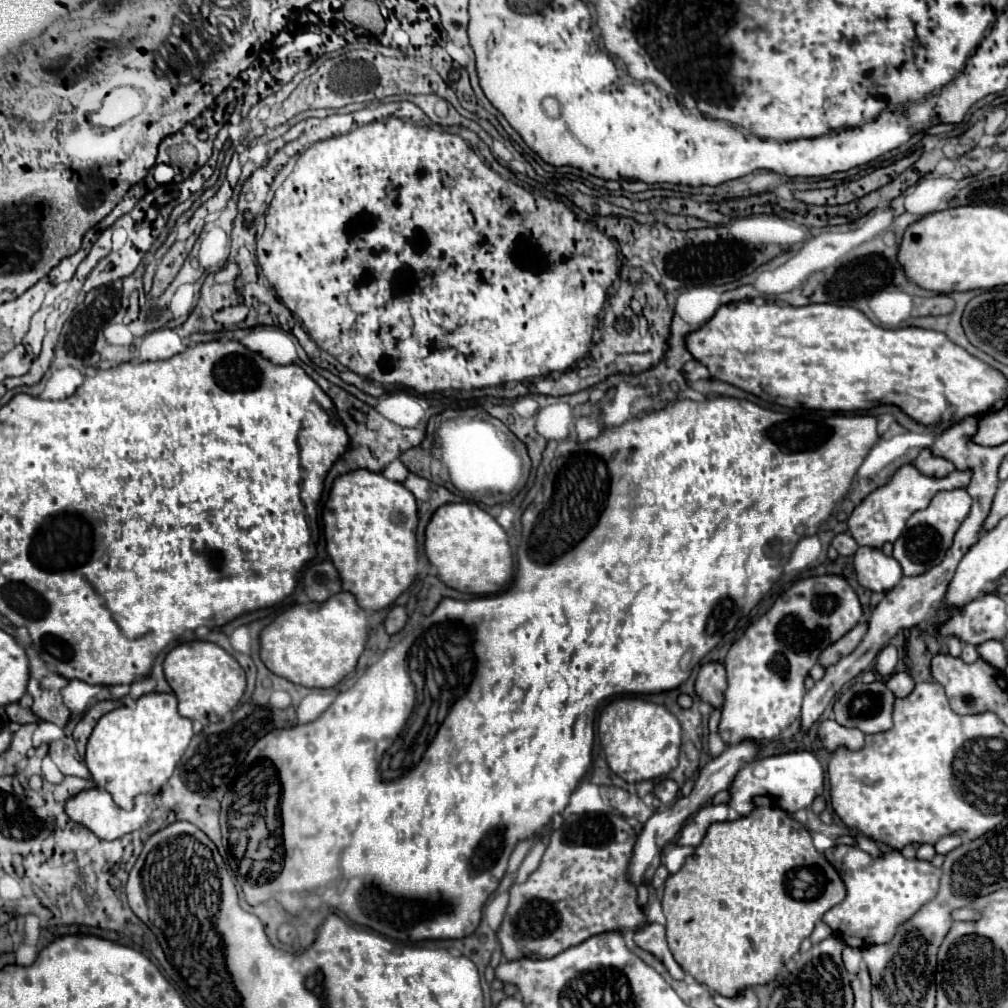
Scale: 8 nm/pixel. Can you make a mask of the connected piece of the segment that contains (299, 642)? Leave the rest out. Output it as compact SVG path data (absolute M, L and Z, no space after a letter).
M347 591L323 603L295 605L261 631L261 661L279 677L311 689L335 687L357 667L369 635L367 615Z

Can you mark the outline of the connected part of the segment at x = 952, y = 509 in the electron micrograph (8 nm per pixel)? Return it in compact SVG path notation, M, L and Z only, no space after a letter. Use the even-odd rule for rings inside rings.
M953 489L953 491L939 491L927 509L923 511L915 511L903 533L899 535L899 539L893 543L893 557L899 561L903 575L923 575L925 571L929 571L933 565L941 563L947 549L953 543L953 537L957 533L957 529L961 527L961 523L965 521L965 517L969 515L971 509L971 495L965 489Z

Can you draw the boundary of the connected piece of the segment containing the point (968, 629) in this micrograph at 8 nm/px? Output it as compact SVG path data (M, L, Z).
M983 595L963 609L955 611L953 617L941 625L941 635L959 637L963 643L981 645L985 641L1003 641L1007 635L1007 603L995 595Z

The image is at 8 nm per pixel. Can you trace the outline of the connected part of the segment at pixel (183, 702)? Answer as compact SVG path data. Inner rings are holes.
M209 641L177 645L167 653L163 669L167 683L179 699L179 713L191 721L201 721L203 725L217 723L225 717L225 713L233 711L247 687L243 667L225 649ZM217 709L223 709L223 717L217 717Z

